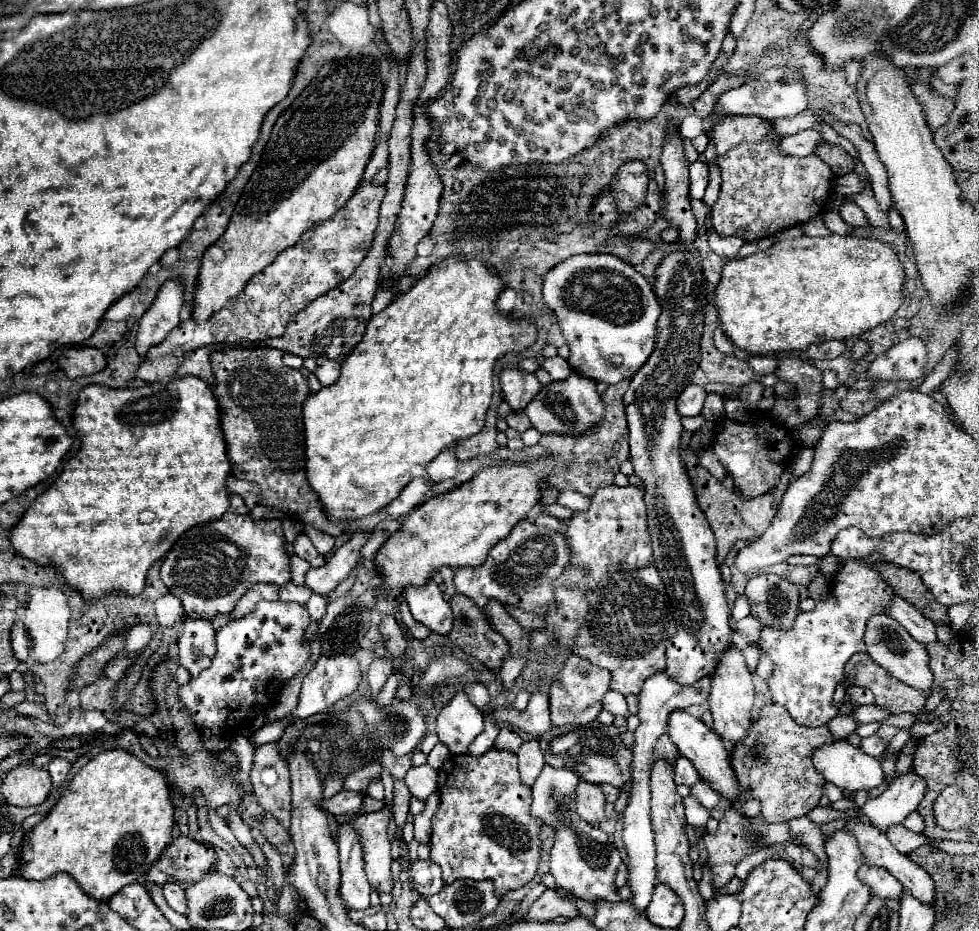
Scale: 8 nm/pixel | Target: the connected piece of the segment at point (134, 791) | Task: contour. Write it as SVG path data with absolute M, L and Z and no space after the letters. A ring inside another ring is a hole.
M111 749L111 751L103 751L99 753L97 757L93 757L85 767L79 769L79 773L71 779L71 783L63 789L63 795L59 797L57 805L53 807L53 811L43 819L39 821L35 827L31 827L31 831L23 837L25 843L21 847L21 865L19 865L19 873L27 879L45 879L45 877L51 877L53 873L69 873L81 887L81 891L97 901L109 901L111 895L115 895L117 891L121 891L125 885L131 885L135 881L143 881L149 867L153 863L159 861L161 853L165 851L165 847L171 843L171 827L173 827L173 821L175 821L175 807L173 807L173 801L169 799L169 781L167 781L167 773L159 771L159 769L151 769L147 767L145 763L141 763L137 757L133 757L131 753L123 751L123 749Z

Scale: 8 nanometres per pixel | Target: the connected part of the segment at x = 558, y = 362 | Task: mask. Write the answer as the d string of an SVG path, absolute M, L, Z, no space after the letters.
M559 355L557 357L543 357L543 369L551 375L551 379L555 381L561 381L565 379L565 375L571 373L571 367L565 359L561 359Z

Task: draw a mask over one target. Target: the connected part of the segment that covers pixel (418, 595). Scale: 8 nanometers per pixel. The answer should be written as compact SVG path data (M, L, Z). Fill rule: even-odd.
M433 579L425 587L407 589L405 601L409 603L413 617L431 631L439 635L447 635L451 631L453 625L451 605L443 599L443 593L439 591L439 585Z

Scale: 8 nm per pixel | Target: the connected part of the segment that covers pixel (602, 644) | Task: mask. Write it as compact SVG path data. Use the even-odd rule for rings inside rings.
M655 565L643 569L619 569L605 585L591 591L587 599L589 619L577 635L573 653L597 667L609 669L613 691L619 691L621 695L637 695L647 677L665 669L665 647L675 635L671 603Z

